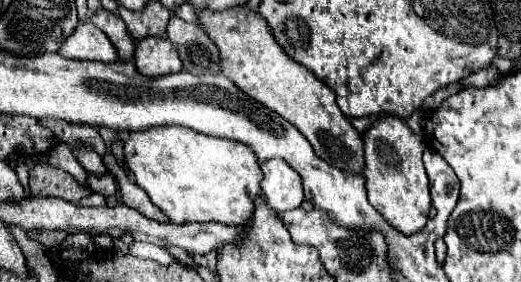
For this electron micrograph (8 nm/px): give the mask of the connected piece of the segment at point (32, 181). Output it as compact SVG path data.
M39 163L29 171L29 187L37 197L59 197L71 203L79 203L79 199L91 195L91 189L49 163Z

